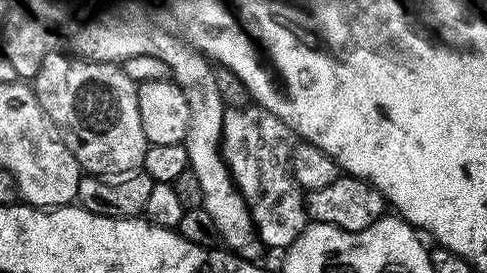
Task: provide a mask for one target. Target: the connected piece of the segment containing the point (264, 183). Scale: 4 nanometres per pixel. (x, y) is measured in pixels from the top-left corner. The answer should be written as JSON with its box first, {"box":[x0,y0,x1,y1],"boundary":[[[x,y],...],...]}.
{"box":[221,103,307,250],"boundary":[[[251,103],[246,109],[225,110],[221,158],[253,216],[253,226],[257,228],[257,236],[266,250],[288,249],[295,239],[299,239],[307,224],[305,193],[295,183],[289,166],[294,144],[291,127],[287,127],[279,115],[271,115],[271,111],[259,104]]]}

